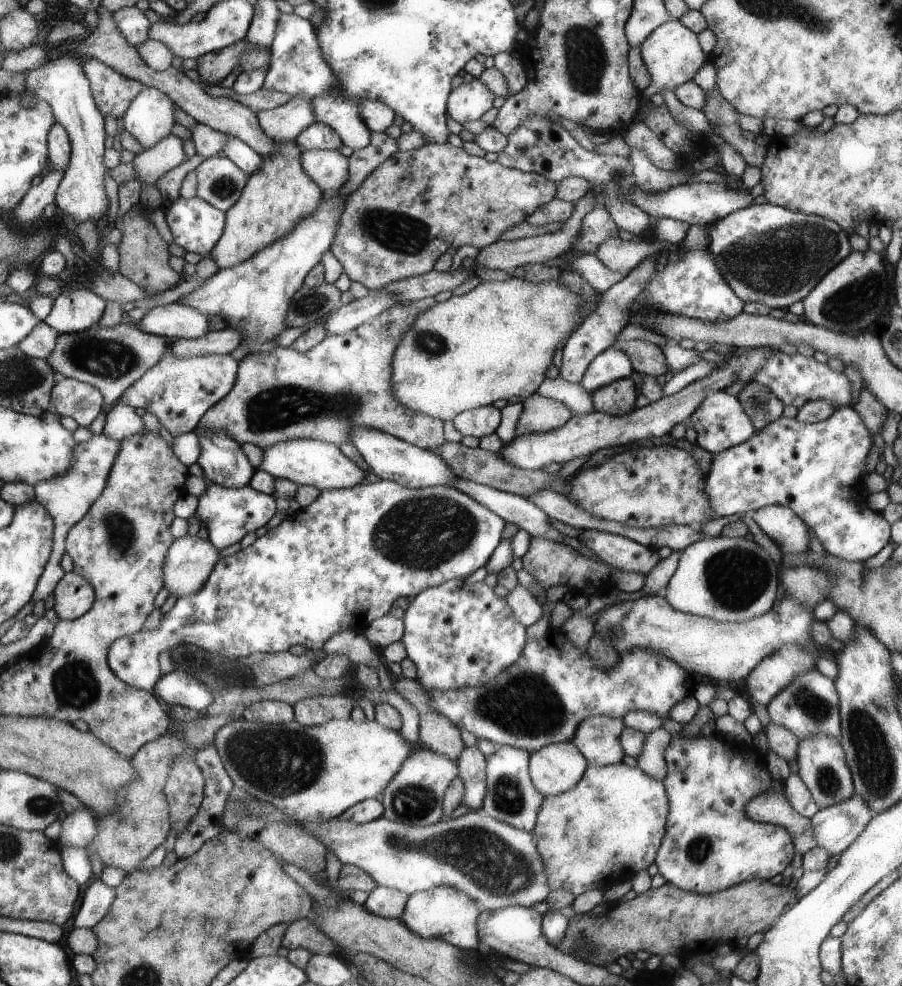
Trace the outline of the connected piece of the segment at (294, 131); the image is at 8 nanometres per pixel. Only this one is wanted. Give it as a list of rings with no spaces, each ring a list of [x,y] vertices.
[[[290,96],[285,104],[259,111],[256,117],[261,130],[275,143],[293,141],[302,128],[315,122],[310,99]]]

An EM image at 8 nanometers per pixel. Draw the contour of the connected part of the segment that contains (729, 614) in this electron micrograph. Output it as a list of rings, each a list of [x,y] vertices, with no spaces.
[[[719,534],[688,544],[680,552],[676,569],[669,577],[661,595],[678,611],[724,623],[743,623],[769,611],[774,605],[775,594],[777,594],[777,566],[767,552],[744,537],[726,537]]]

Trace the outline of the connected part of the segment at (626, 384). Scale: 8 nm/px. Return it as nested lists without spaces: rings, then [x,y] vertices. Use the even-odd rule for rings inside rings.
[[[631,377],[614,380],[590,394],[593,412],[611,416],[633,410],[641,401]]]

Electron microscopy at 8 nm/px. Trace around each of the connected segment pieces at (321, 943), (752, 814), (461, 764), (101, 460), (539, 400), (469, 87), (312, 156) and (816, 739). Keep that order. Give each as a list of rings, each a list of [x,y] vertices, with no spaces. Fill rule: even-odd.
[[[310,917],[289,923],[280,943],[283,948],[287,948],[289,951],[296,948],[306,948],[313,955],[329,955],[337,946],[330,937],[317,928]]]
[[[779,789],[778,792],[762,792],[757,795],[746,805],[745,812],[753,821],[781,825],[792,833],[798,855],[803,856],[816,846],[810,819],[795,812]]]
[[[463,747],[458,754],[456,765],[458,777],[465,784],[461,805],[472,810],[480,808],[486,783],[486,762],[477,747]]]
[[[103,434],[93,435],[87,442],[77,444],[74,451],[74,462],[70,465],[69,471],[64,475],[54,476],[52,479],[35,486],[36,499],[45,505],[45,508],[54,518],[54,547],[44,574],[41,575],[38,587],[34,592],[31,605],[55,592],[60,580],[64,578],[65,570],[61,566],[61,558],[63,558],[63,554],[66,552],[68,534],[103,494],[112,471],[112,466],[115,464],[117,455],[121,450],[121,443],[121,441]]]
[[[533,392],[521,400],[522,409],[514,428],[514,438],[543,435],[563,427],[574,415],[561,401]]]
[[[474,78],[472,82],[462,83],[460,86],[452,90],[451,94],[448,96],[445,114],[460,125],[468,123],[469,121],[476,125],[479,116],[492,107],[491,103],[494,98],[496,98],[496,96],[484,84],[481,84],[479,80]]]
[[[313,149],[300,154],[300,163],[321,191],[337,191],[348,179],[348,158],[335,149]]]
[[[815,733],[799,739],[795,760],[798,766],[797,774],[819,809],[847,800],[854,793],[852,771],[848,767],[844,749],[839,741],[834,741],[823,733]]]

